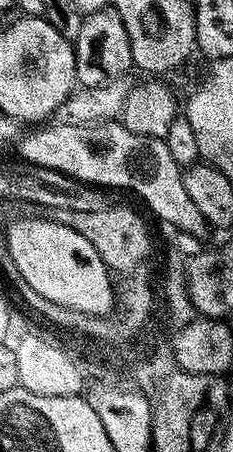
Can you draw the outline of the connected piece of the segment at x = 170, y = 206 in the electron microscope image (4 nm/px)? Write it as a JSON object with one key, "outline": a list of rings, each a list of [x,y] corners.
{"outline":[[[116,119],[99,121],[97,125],[45,124],[34,133],[21,136],[21,162],[28,162],[40,171],[49,169],[52,173],[65,173],[76,181],[84,181],[88,187],[103,187],[109,191],[129,189],[137,193],[166,225],[172,225],[181,234],[189,233],[200,237],[209,232],[209,225],[202,219],[202,211],[194,207],[190,194],[186,191],[184,169],[174,163],[163,137],[134,135]]]}

